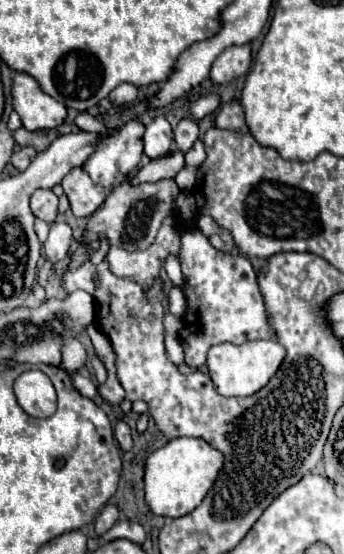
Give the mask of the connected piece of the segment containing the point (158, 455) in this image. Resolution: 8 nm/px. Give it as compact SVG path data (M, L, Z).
M174 438L166 446L154 450L144 466L144 500L152 514L180 518L192 512L212 488L224 456L198 438Z

